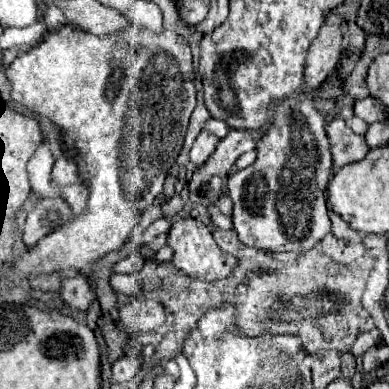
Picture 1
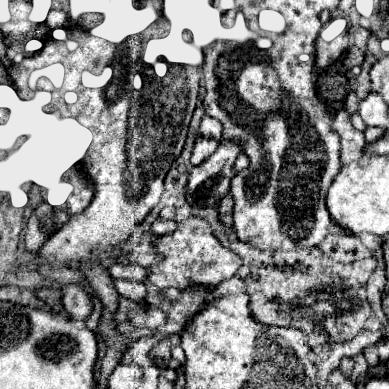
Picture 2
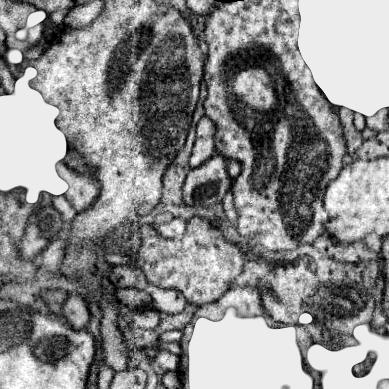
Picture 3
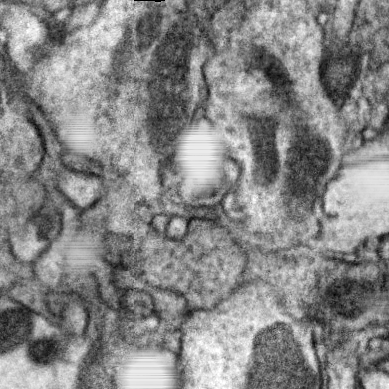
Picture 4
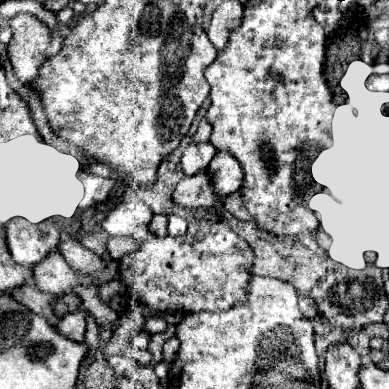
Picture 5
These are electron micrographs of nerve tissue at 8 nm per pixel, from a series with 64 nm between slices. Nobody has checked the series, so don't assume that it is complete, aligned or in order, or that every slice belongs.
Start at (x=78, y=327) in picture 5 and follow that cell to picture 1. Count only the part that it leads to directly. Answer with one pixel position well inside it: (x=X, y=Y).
(x=76, y=293)

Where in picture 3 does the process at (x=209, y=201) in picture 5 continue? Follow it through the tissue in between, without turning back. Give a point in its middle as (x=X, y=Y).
(x=205, y=186)

